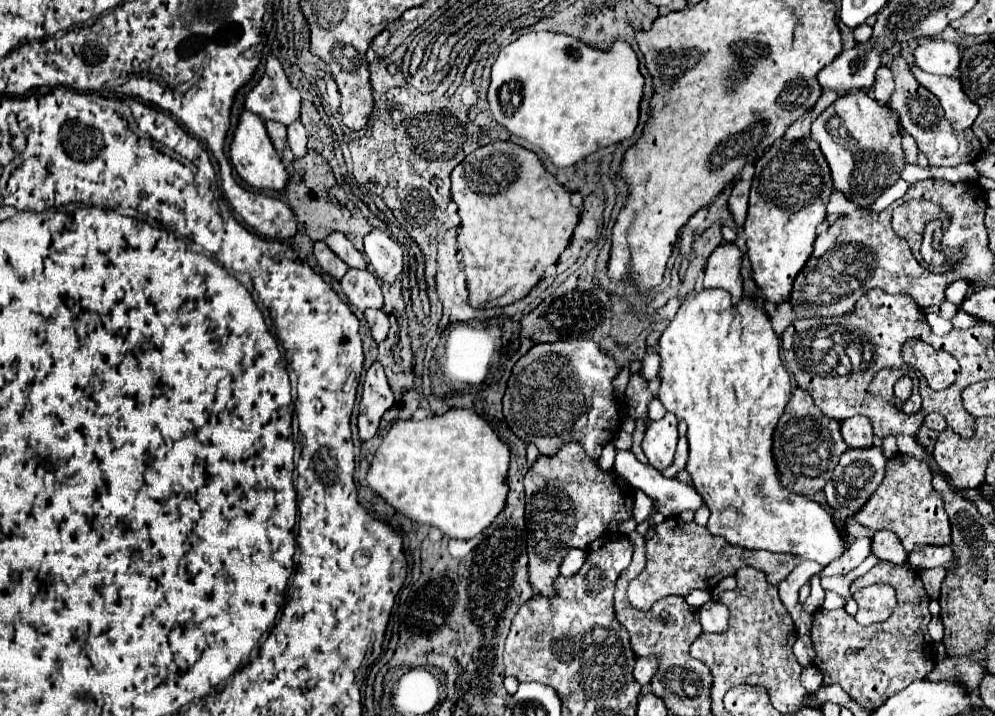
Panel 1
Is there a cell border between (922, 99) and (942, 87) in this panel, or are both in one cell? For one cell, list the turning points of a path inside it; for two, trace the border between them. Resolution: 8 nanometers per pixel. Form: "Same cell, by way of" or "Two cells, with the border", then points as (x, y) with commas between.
Two cells, with the border (911, 67), (914, 78), (924, 88), (930, 90), (934, 96), (938, 97), (941, 107), (944, 109), (945, 117), (954, 127), (954, 130), (971, 129)

